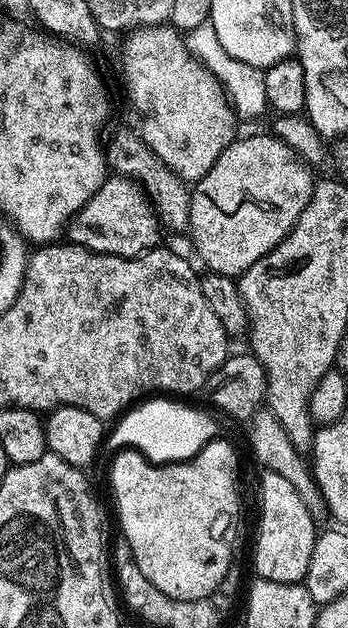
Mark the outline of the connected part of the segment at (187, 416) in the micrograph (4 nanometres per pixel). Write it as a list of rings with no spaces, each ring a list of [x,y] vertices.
[[[145,399],[134,404],[116,422],[107,437],[107,445],[113,451],[135,449],[154,463],[189,461],[201,448],[218,436],[218,418],[212,412],[180,405],[177,399]]]

